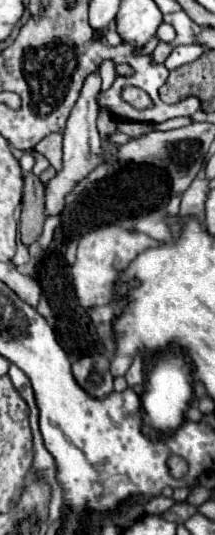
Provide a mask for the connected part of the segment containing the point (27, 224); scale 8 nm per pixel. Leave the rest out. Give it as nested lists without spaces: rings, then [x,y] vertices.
[[[27,173],[25,175],[25,189],[23,189],[23,201],[21,201],[21,241],[25,245],[31,245],[39,239],[43,231],[43,183],[37,175]]]

